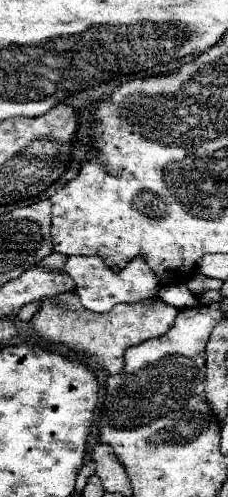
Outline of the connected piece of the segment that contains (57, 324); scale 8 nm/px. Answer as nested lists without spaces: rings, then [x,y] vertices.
[[[65,291],[53,297],[41,299],[39,311],[33,315],[31,325],[41,339],[55,345],[65,345],[67,349],[81,353],[87,363],[101,367],[107,375],[115,375],[123,369],[123,353],[131,345],[139,345],[147,339],[165,335],[175,323],[179,309],[157,299],[147,299],[143,303],[121,303],[107,313],[95,313],[81,305],[75,291]]]

